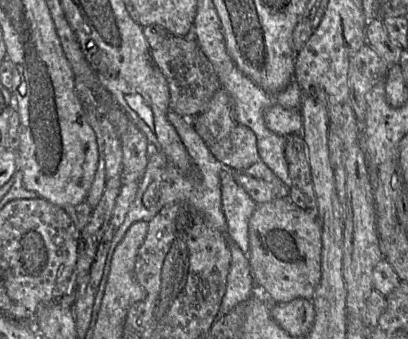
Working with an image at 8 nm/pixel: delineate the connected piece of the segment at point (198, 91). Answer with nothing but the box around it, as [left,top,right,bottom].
[151,35,222,118]

